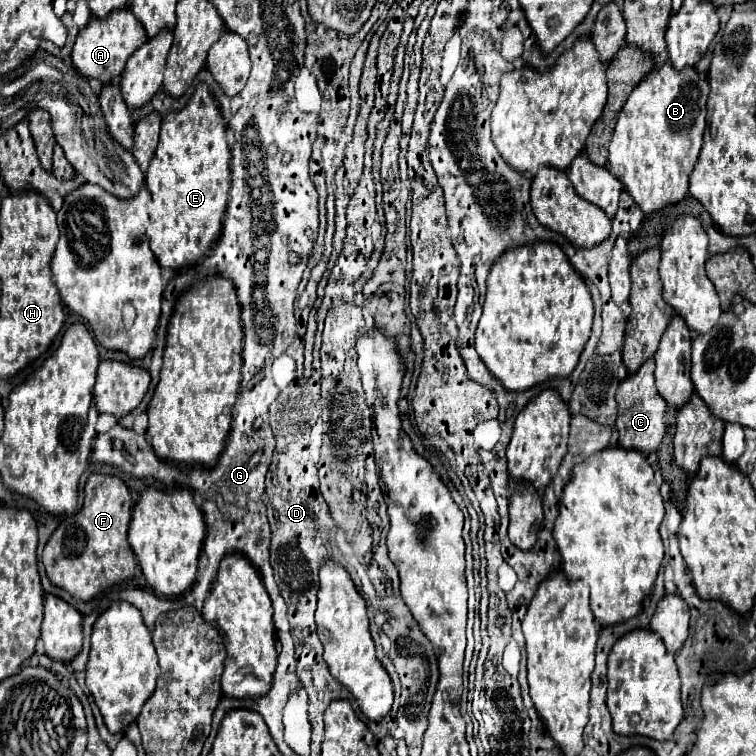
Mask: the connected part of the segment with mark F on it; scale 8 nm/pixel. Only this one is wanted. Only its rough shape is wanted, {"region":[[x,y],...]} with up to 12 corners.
{"region":[[90,475],[74,523],[44,547],[48,579],[76,599],[134,577],[134,499]]}

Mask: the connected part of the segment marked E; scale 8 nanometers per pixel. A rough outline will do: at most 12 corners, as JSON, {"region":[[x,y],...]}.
{"region":[[206,83],[162,121],[146,235],[162,267],[218,239],[230,189]]}

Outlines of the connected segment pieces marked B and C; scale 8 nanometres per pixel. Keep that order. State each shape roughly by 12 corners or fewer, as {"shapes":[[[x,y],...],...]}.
{"shapes":[[[670,63],[624,103],[608,169],[644,213],[688,195],[708,81]],[[654,361],[616,391],[618,445],[652,453],[662,443],[666,401]]]}

